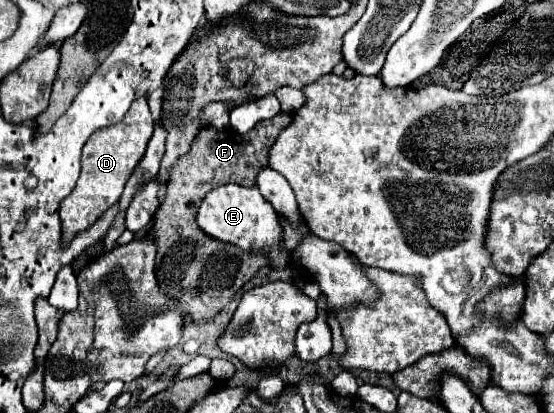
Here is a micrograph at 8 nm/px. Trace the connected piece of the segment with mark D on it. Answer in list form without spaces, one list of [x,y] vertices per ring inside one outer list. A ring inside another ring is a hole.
[[[136,99],[128,109],[128,115],[112,127],[96,131],[82,149],[82,173],[74,191],[62,199],[58,213],[62,221],[62,247],[66,247],[80,231],[92,227],[114,203],[118,203],[128,177],[136,163],[142,159],[146,145],[152,137],[152,115],[146,99]]]

